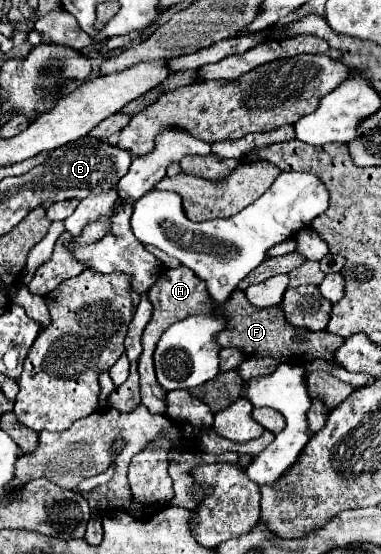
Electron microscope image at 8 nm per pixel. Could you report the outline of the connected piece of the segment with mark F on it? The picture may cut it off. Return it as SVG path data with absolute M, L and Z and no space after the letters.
M237 289L233 297L225 303L225 315L229 315L229 329L219 335L221 347L237 347L243 349L247 357L275 357L281 363L305 365L313 359L333 359L335 351L343 345L343 337L327 333L327 331L309 331L303 327L293 327L285 315L281 305L271 305L265 309L253 307L245 293Z

